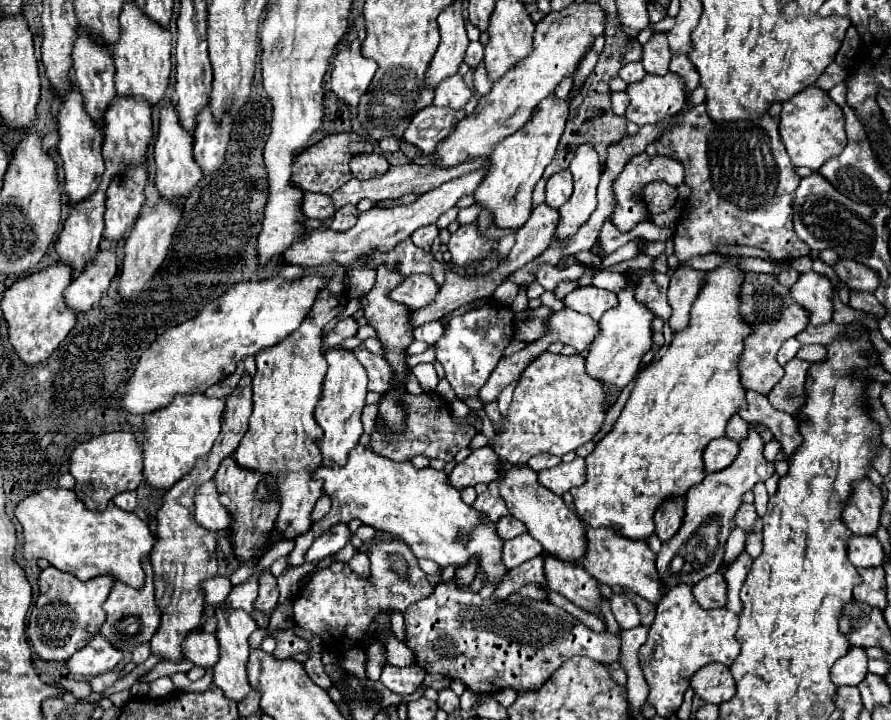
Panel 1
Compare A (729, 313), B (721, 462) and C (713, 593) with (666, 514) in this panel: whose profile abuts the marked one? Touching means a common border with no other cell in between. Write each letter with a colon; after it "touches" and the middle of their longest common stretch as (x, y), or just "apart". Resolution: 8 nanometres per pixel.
A: touches (660, 504)
B: apart
C: apart

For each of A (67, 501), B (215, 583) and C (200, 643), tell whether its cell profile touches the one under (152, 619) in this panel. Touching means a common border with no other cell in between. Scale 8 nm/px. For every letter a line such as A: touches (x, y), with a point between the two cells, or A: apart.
A: touches (144, 575)
B: apart
C: apart

